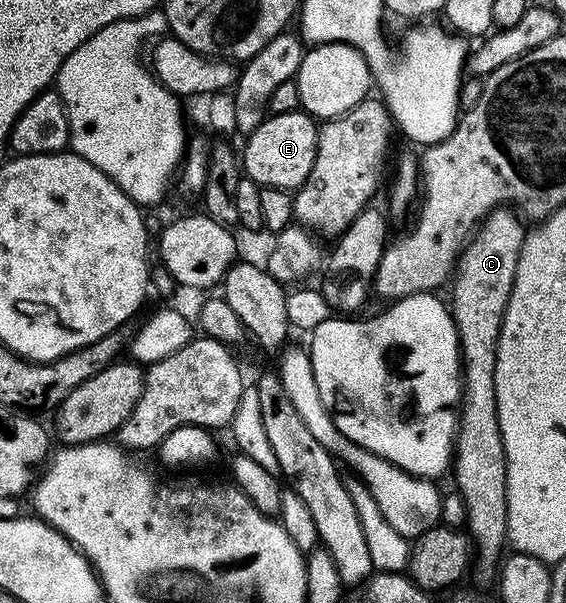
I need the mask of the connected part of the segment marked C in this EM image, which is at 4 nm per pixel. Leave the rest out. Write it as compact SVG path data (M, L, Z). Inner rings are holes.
M509 207L494 209L458 257L449 287L448 309L458 333L462 363L462 400L458 411L458 433L454 436L452 475L458 485L456 492L466 505L465 529L476 551L472 578L474 574L478 582L490 582L493 578L495 581L503 557L502 545L505 547L508 542L508 472L496 404L496 348L516 280L518 253L522 250L524 229L520 221L521 217Z

